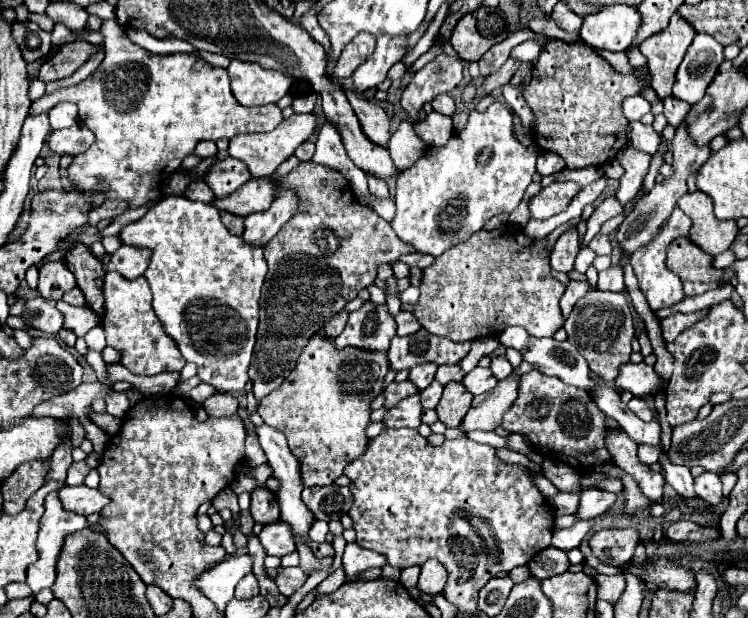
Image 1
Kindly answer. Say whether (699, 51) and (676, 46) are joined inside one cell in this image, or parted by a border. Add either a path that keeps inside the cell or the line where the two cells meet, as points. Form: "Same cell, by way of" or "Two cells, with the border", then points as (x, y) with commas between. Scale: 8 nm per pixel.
Two cells, with the border (672, 95), (672, 86), (675, 82), (677, 69), (680, 67), (697, 33)

